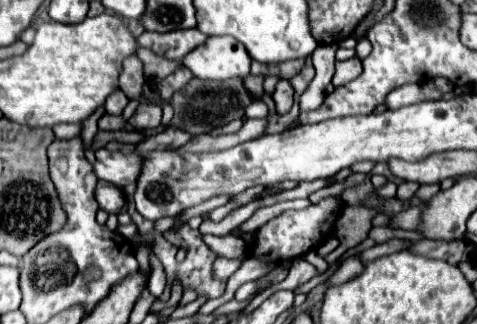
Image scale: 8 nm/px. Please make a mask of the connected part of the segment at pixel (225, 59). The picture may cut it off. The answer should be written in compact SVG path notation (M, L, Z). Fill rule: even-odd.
M212 36L184 58L184 66L200 80L244 80L250 64L252 58L244 44L232 36Z

